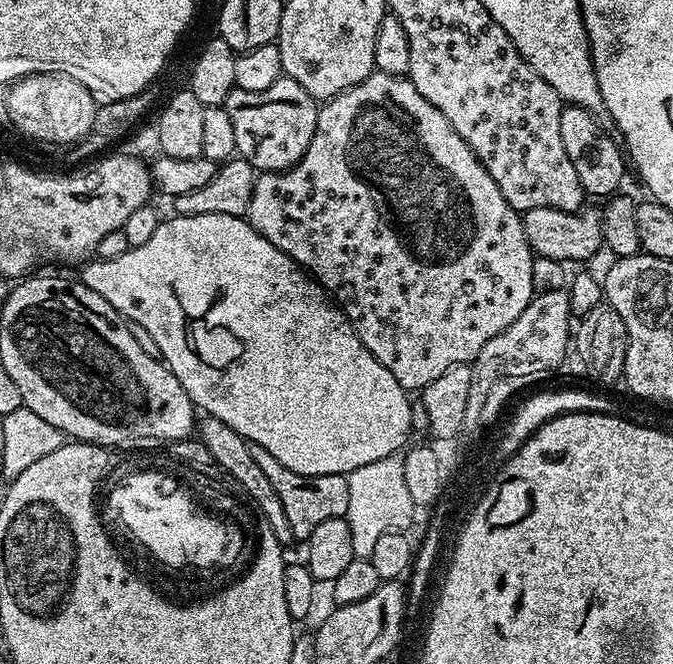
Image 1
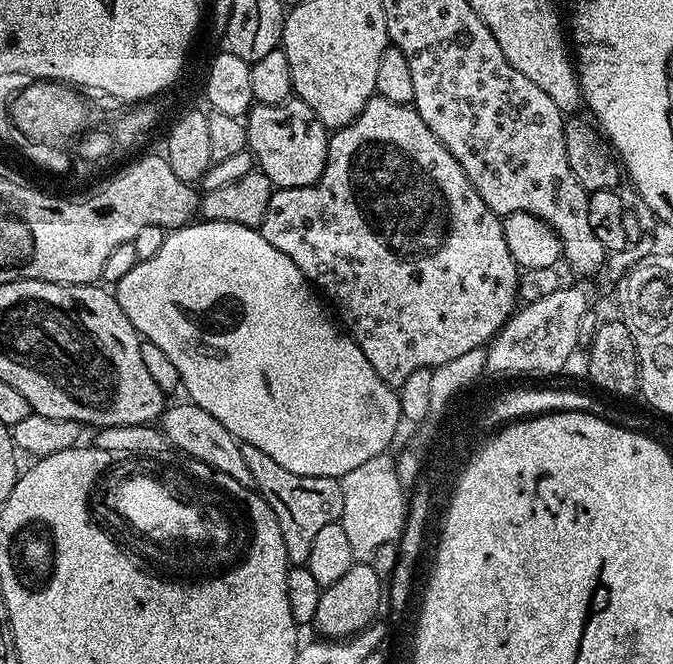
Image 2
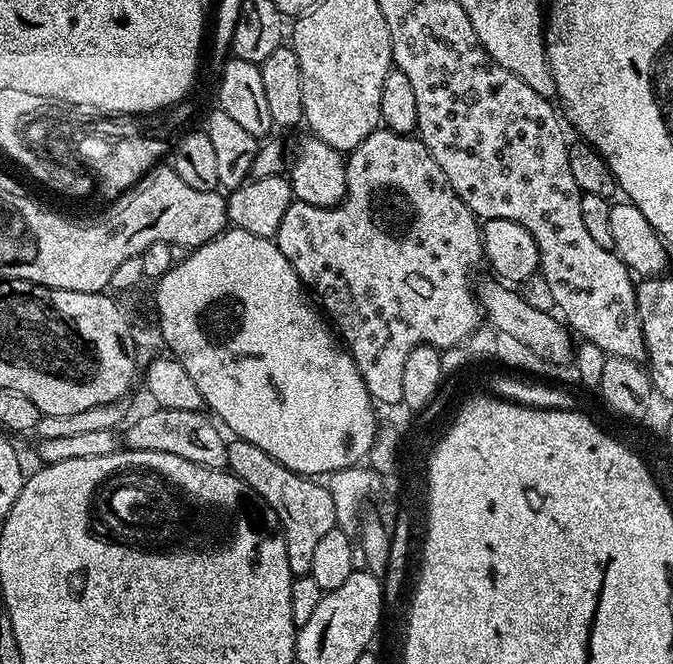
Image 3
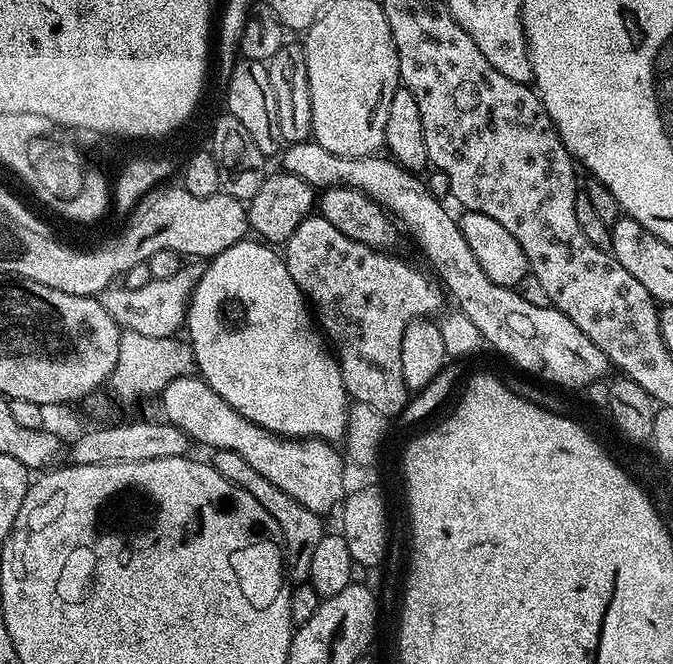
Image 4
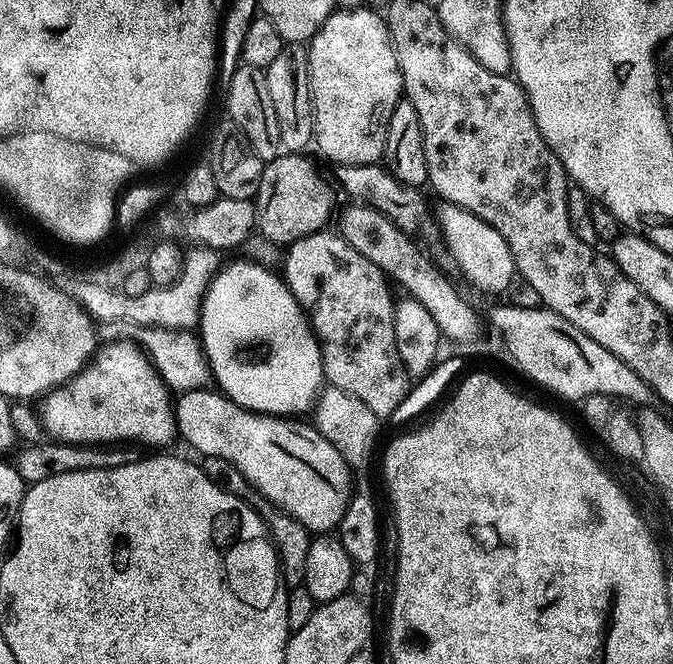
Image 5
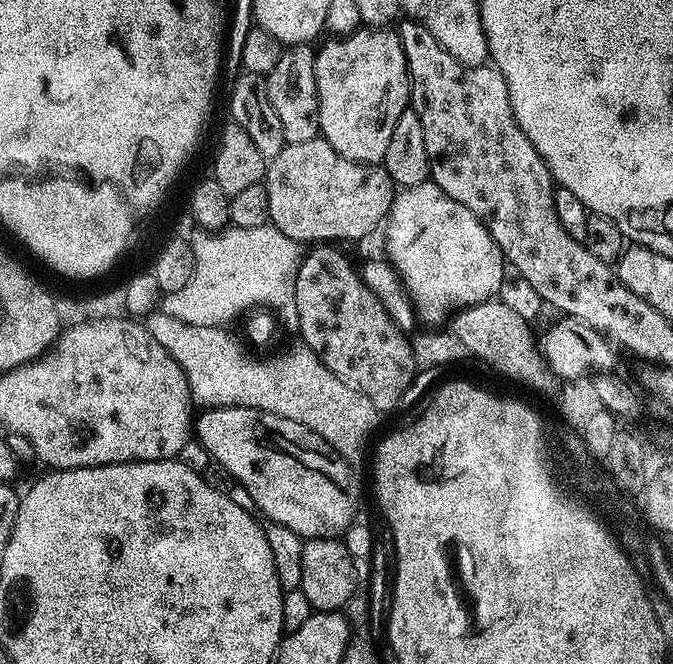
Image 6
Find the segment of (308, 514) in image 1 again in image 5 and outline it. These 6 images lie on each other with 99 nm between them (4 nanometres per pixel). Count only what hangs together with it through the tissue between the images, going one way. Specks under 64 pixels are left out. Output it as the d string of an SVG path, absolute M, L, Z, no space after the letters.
M217 456L203 457L202 467L215 484L223 486L227 492L234 494L240 500L244 500L250 507L256 511L264 520L264 525L268 527L268 535L272 538L272 545L276 547L276 557L280 560L280 574L283 583L289 589L299 588L304 583L304 575L306 574L306 554L310 554L310 542L312 536L308 528L302 526L302 522L298 522L290 514L286 514L278 506L274 506L274 502L270 502L255 486L238 471L231 467L226 458L218 458Z

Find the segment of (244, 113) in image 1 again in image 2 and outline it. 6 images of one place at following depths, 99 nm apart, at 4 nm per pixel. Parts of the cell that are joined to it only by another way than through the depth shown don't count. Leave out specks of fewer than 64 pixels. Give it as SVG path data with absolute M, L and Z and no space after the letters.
M295 98L283 100L281 104L253 103L246 117L248 129L248 151L256 160L256 168L270 178L276 188L301 188L318 182L325 162L328 161L329 129L306 106L306 102Z

